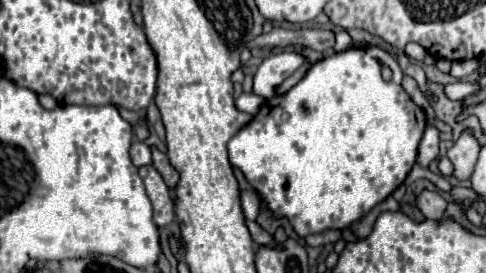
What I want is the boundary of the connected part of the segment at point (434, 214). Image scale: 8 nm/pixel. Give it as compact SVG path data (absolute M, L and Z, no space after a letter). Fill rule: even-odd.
M424 190L420 196L418 196L418 208L420 212L430 218L430 220L440 220L446 212L446 206L448 206L448 200L444 200L440 194L436 192L428 192Z

